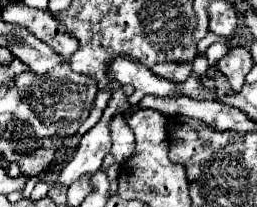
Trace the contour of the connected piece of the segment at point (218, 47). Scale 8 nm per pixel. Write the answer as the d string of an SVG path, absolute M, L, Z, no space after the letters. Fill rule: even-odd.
M223 41L213 43L213 45L205 51L205 55L209 57L209 65L211 65L211 67L213 67L213 65L215 65L215 61L217 61L217 59L221 59L225 53L227 53L227 47L225 47L225 43L223 43Z

